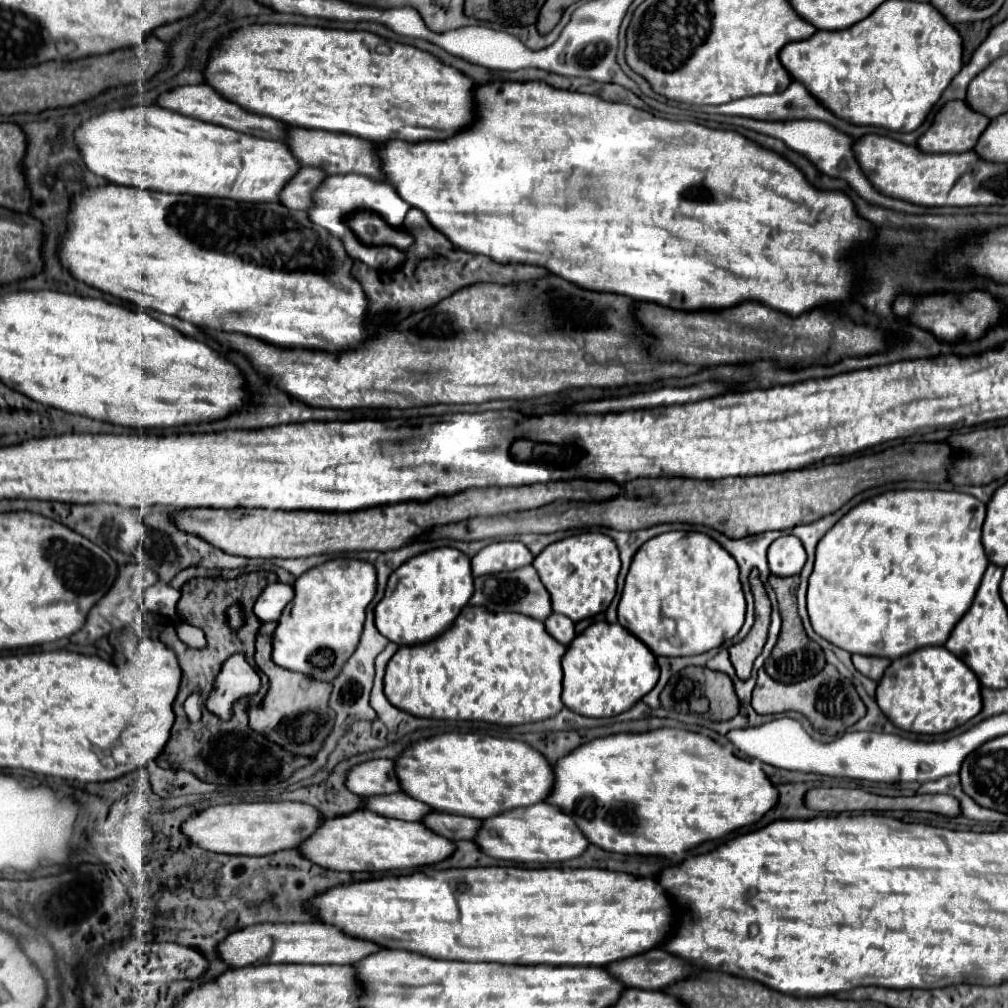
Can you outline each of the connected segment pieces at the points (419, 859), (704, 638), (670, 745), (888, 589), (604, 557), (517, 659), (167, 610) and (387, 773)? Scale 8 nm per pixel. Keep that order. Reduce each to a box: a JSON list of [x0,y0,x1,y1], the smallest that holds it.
[[299,809,453,871],[619,531,745,655],[545,729,777,855],[807,489,989,659],[533,533,621,621],[385,605,567,725],[145,583,181,617],[345,759,401,797]]

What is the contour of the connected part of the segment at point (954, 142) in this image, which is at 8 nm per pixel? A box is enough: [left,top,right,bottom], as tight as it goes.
[917,101,989,153]

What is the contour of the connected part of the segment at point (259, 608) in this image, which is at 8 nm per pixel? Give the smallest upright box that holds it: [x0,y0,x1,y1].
[253,583,293,621]

